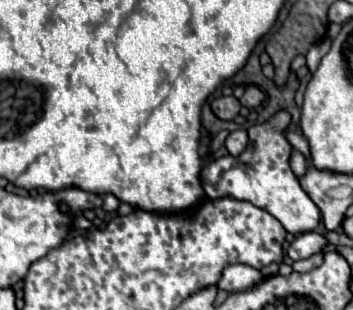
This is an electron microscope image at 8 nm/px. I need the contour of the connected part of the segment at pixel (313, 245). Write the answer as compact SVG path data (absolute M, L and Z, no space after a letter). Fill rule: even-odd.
M310 231L298 235L287 250L288 256L294 260L309 258L310 255L320 253L326 245L326 239L321 234Z

